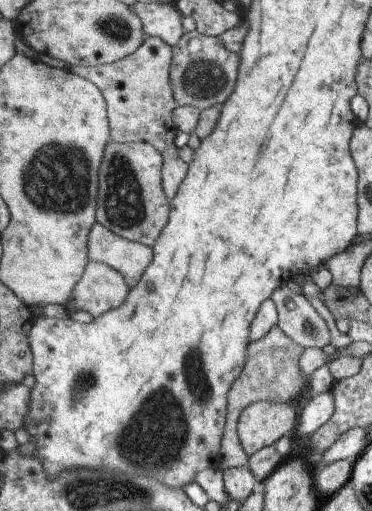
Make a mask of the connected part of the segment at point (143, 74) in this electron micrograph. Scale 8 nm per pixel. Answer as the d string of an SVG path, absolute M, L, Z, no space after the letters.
M152 36L145 39L136 53L131 53L123 60L98 67L83 66L74 69L74 73L92 79L107 98L112 140L119 144L152 144L164 153L163 188L170 201L178 195L186 173L190 171L190 164L178 156L178 148L172 142L176 141L174 137L178 130L173 113L180 106L171 82L174 56L175 50L168 42Z

